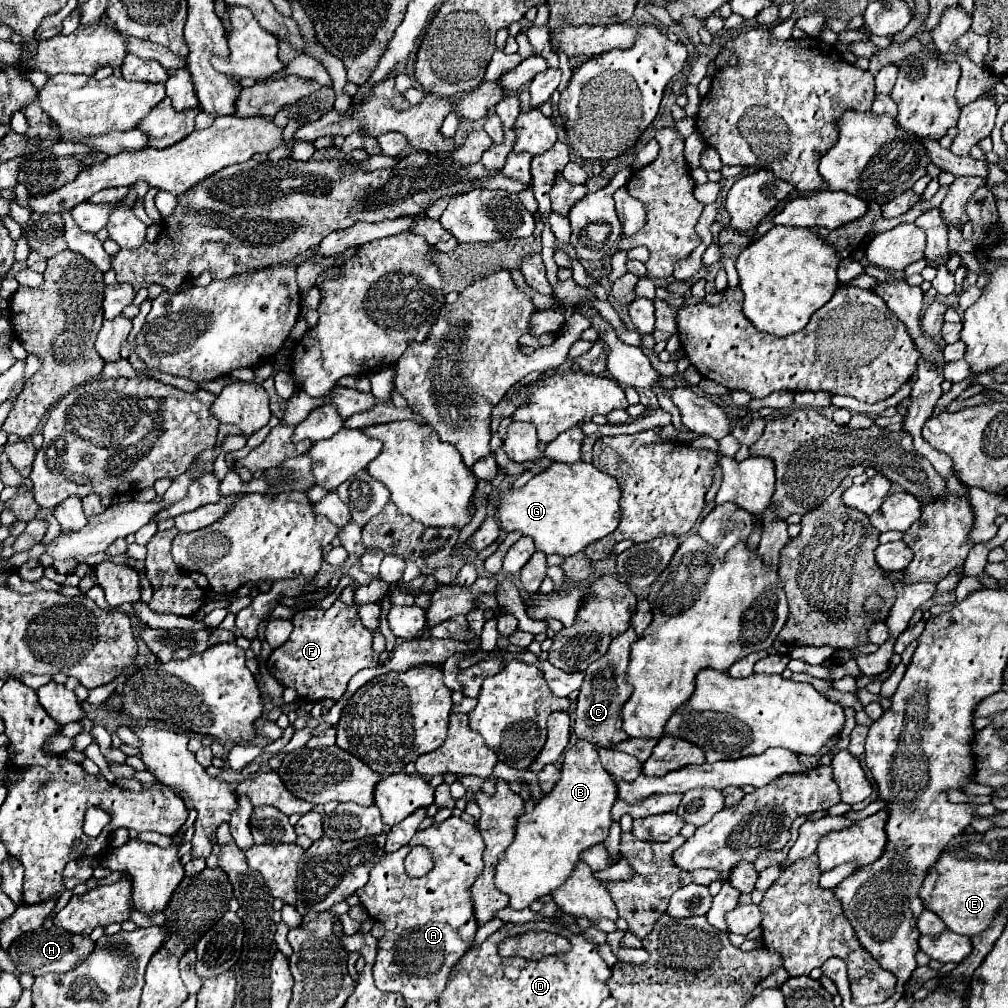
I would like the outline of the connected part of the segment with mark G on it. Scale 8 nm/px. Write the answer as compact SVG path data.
M553 462L547 470L535 474L523 488L519 490L507 490L501 498L501 510L499 510L499 522L507 532L519 530L525 536L531 536L535 540L535 548L545 554L559 554L559 556L573 556L577 552L583 552L591 542L605 538L607 534L615 532L621 520L621 508L619 508L621 488L615 478L609 474L597 470L593 464L587 462Z

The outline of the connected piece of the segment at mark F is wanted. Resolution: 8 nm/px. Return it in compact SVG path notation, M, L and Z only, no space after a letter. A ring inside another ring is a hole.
M335 600L331 608L309 608L293 616L293 632L283 646L275 648L267 660L267 670L285 686L295 688L305 702L323 698L339 700L353 674L379 666L379 654L371 648L371 632L363 626L357 608Z

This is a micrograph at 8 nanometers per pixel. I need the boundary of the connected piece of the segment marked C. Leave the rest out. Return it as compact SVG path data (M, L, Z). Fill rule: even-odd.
M629 626L621 636L617 636L617 640L613 640L613 644L609 646L609 650L605 652L605 656L601 656L601 660L589 664L589 668L585 670L585 680L581 686L581 694L577 698L577 718L573 724L573 732L579 738L585 738L593 744L599 746L609 746L609 744L617 744L621 740L627 738L627 734L621 730L621 708L627 702L627 698L631 696L631 684L627 684L625 676L627 676L627 666L629 666L629 652L631 652L631 644L637 640L637 634L633 632L633 626Z

